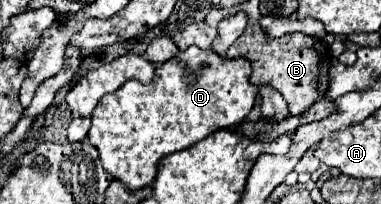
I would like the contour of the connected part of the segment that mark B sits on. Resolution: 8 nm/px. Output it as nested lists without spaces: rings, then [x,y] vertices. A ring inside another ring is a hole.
[[[248,24],[244,34],[232,44],[226,52],[228,58],[244,56],[252,64],[252,84],[260,86],[266,84],[274,90],[278,90],[286,104],[288,104],[288,114],[290,116],[300,116],[304,114],[312,104],[322,100],[328,92],[330,84],[330,66],[332,66],[332,54],[314,36],[306,34],[288,34],[280,38],[270,38],[258,24]],[[328,62],[328,66],[326,66]]]

